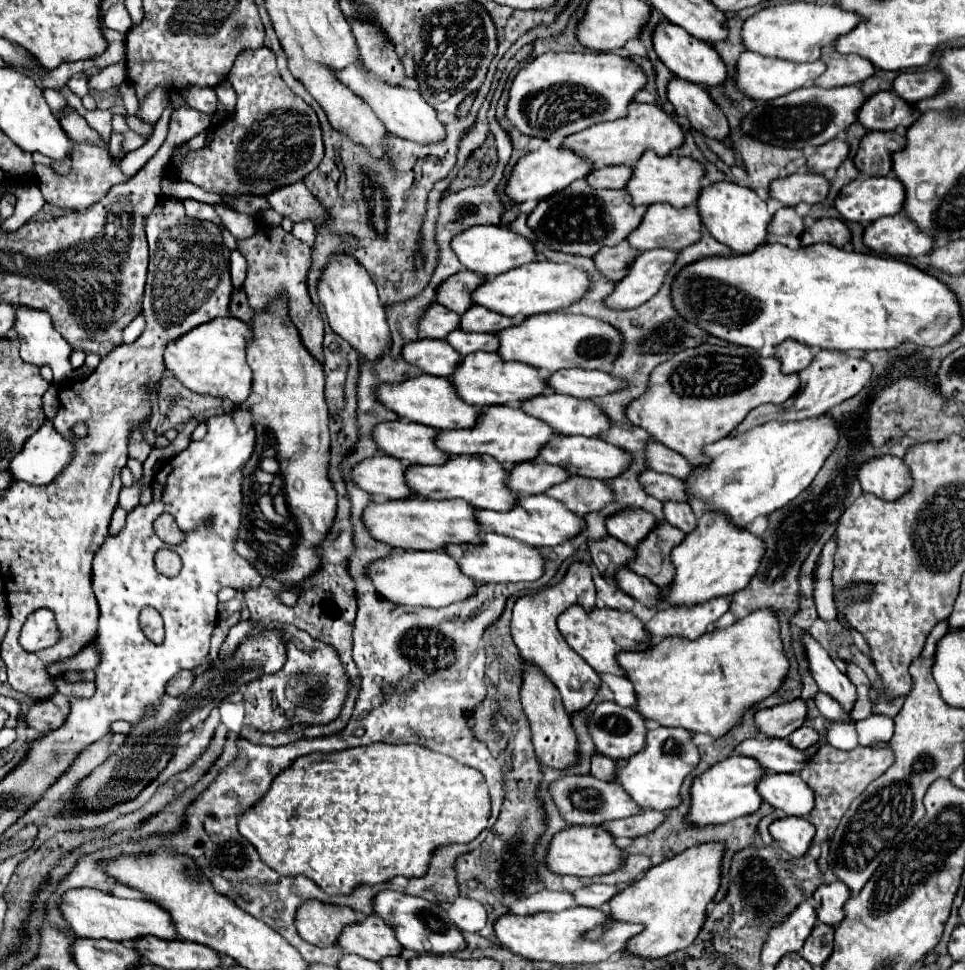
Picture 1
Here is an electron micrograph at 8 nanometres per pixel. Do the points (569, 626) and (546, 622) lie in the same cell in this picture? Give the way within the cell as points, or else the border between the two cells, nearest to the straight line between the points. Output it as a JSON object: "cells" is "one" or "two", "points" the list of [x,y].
{"cells":"two","points":[[598,605],[592,610],[587,610],[578,604],[570,605],[557,618],[558,629],[564,636],[566,643],[576,653],[579,653],[586,662]]}

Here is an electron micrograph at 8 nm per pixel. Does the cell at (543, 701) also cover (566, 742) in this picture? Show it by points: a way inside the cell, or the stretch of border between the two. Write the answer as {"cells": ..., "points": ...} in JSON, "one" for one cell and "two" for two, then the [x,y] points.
{"cells":"one","points":[[557,721]]}

